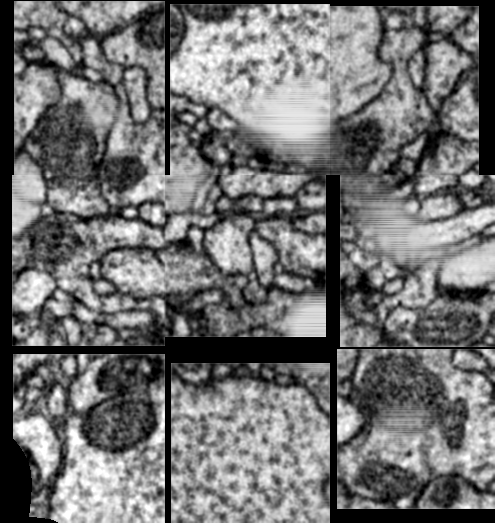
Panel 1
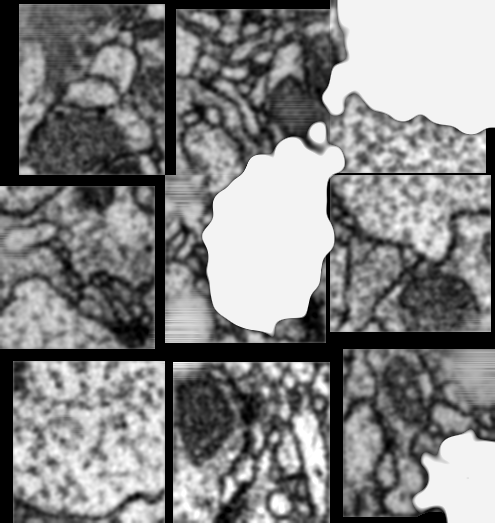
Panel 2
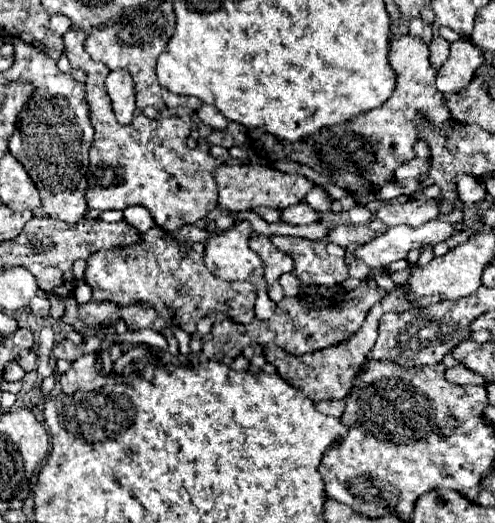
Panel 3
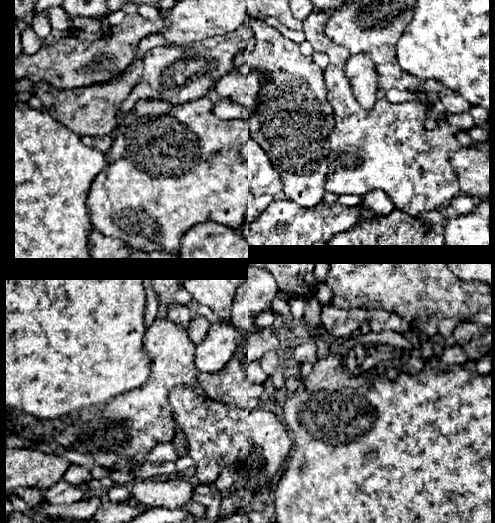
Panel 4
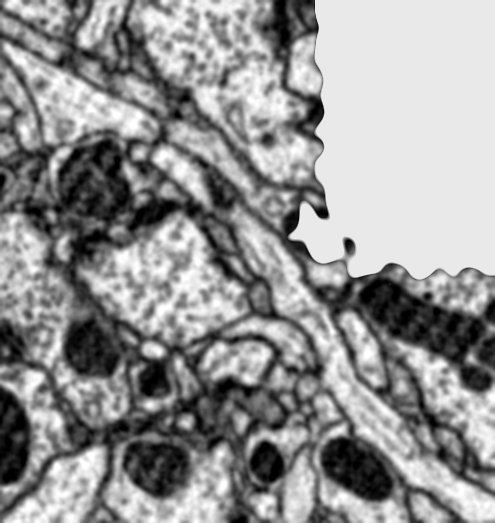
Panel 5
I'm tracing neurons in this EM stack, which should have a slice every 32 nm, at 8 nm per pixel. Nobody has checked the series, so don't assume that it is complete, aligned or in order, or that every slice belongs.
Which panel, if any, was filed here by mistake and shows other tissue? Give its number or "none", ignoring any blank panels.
5

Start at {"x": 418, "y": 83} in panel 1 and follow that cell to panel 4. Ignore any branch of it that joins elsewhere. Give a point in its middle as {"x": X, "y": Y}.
{"x": 198, "y": 329}

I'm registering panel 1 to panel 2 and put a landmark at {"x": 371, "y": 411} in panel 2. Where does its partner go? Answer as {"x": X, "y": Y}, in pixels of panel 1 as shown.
{"x": 447, "y": 290}

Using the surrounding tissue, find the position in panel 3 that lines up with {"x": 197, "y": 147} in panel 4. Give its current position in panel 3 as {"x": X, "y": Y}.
{"x": 430, "y": 413}

